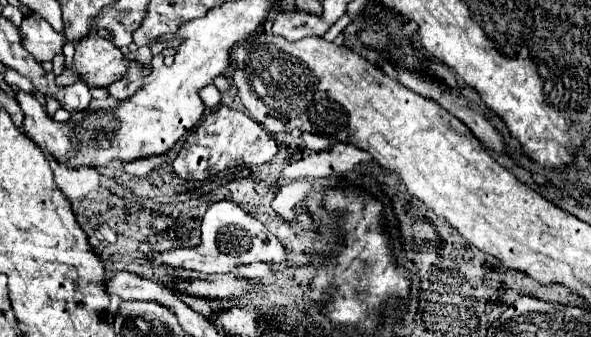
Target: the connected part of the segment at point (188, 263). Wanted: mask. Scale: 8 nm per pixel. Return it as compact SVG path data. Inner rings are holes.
M218 201L208 207L204 221L202 221L202 243L192 249L170 249L162 253L150 253L146 261L142 263L154 263L154 265L168 265L168 267L182 267L200 271L206 275L222 275L228 271L236 271L242 263L262 261L262 263L280 263L284 261L286 251L280 245L280 241L260 223L254 221L246 211L242 211L238 205L230 201Z

